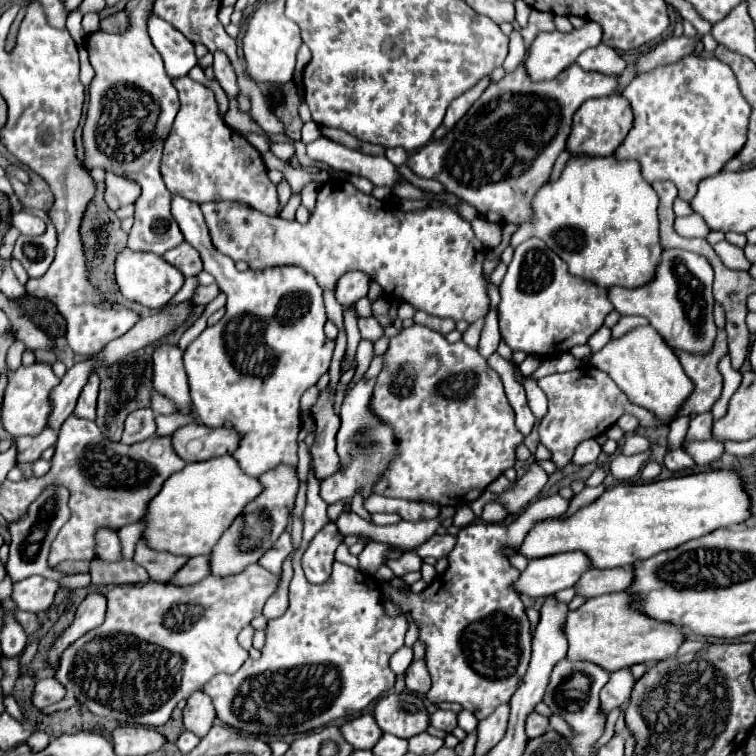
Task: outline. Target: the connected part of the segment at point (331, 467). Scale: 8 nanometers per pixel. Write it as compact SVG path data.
M326 386L324 390L320 390L320 396L310 410L316 420L316 442L310 452L314 458L314 472L320 480L340 470L340 458L336 454L336 432L340 422L334 412L334 400L336 388Z

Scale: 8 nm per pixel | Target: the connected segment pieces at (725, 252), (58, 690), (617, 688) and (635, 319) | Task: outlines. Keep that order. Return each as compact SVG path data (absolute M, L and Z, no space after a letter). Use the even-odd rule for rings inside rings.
M726 240L716 242L712 248L714 248L716 254L720 254L720 260L722 260L728 268L736 268L736 270L748 270L748 268L750 268L750 262L746 260L742 248L736 248L736 246L732 246L730 242L726 242Z
M44 678L44 680L36 682L32 702L38 708L46 708L54 702L60 702L64 696L66 696L66 690L60 682L56 682L56 678Z
M628 668L612 672L608 684L600 692L600 710L602 710L602 714L608 716L614 708L622 706L624 700L630 696L634 684L636 684L636 678L630 674Z
M622 316L620 322L612 328L612 338L620 338L626 332L630 332L630 330L634 330L638 326L644 326L644 324L648 324L646 318L640 318L640 316Z

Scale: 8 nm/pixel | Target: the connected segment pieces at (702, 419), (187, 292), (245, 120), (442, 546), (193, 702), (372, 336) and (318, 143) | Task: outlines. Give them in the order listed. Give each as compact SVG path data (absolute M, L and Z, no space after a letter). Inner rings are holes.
M700 414L690 420L688 434L684 442L700 442L700 440L710 440L712 438L712 414Z
M195 276L186 278L180 291L172 298L172 300L170 300L170 302L168 302L167 306L173 306L189 300L198 286L199 282Z
M237 99L229 101L229 109L228 114L225 118L225 122L228 126L230 126L230 128L237 130L237 132L252 132L259 134L265 138L269 145L272 144L266 132L262 130L262 128L260 128L258 124L254 122L248 114L242 113L239 110Z
M434 534L430 540L426 540L416 552L420 558L434 556L434 558L446 558L456 544L454 534Z
M196 690L192 694L192 698L188 698L188 704L182 710L182 714L184 714L184 726L190 732L198 734L200 738L210 730L210 726L216 720L214 706L212 706L208 694L204 694L202 690Z
M360 318L358 326L360 326L362 340L376 342L376 340L382 336L382 326L378 324L378 320L376 320L376 318Z
M320 136L318 140L306 144L306 154L314 160L320 160L328 164L334 170L348 172L354 176L368 178L374 186L386 186L392 188L402 180L396 166L388 162L388 158L380 156L366 156L358 150L350 150L346 146L340 146L326 136Z

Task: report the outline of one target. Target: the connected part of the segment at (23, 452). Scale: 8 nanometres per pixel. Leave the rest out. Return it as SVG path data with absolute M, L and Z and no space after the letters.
M46 426L38 436L20 436L16 440L18 444L18 462L36 462L40 454L48 448L54 446L58 438L58 432L52 426Z

